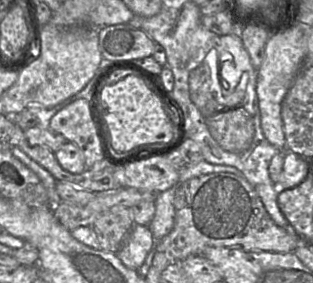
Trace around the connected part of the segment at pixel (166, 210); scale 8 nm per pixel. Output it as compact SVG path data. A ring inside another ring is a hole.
M177 182L171 188L158 194L155 201L155 213L148 225L156 241L160 241L173 229L175 222L174 198L180 185Z

